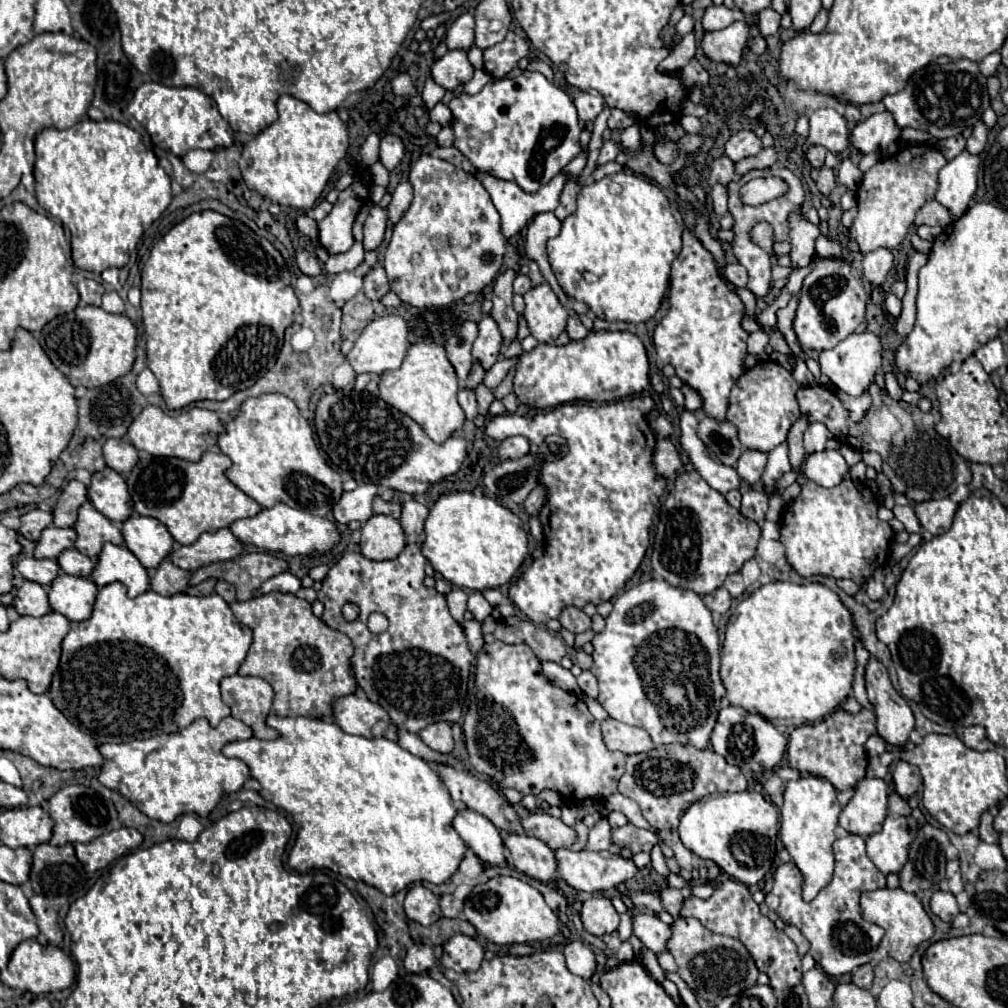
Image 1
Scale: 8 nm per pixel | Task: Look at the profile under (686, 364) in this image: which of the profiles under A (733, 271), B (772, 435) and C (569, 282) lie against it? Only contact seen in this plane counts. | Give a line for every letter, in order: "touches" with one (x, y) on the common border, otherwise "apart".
A: touches (726, 281)
B: touches (730, 392)
C: touches (676, 257)

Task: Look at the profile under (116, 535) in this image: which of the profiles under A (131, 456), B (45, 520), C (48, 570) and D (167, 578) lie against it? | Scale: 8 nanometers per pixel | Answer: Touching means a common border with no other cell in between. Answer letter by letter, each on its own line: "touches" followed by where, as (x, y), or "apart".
A: apart
B: apart
C: apart
D: apart

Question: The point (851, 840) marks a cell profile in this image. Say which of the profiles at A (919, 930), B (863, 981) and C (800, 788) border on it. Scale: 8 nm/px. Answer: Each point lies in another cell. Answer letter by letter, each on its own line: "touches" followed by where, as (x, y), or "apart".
A: touches (866, 918)
B: touches (858, 966)
C: touches (823, 887)

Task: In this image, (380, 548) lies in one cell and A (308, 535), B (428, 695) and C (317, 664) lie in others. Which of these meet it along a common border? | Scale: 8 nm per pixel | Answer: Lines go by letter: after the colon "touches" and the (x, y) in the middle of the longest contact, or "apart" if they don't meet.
A: apart
B: touches (383, 559)
C: apart

